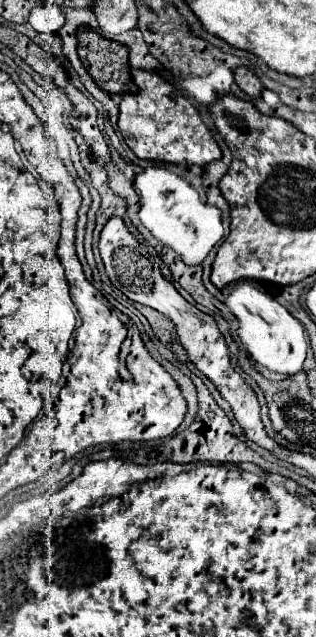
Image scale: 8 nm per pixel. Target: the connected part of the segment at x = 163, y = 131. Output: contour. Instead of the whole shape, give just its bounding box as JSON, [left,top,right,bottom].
[118,71,222,167]

